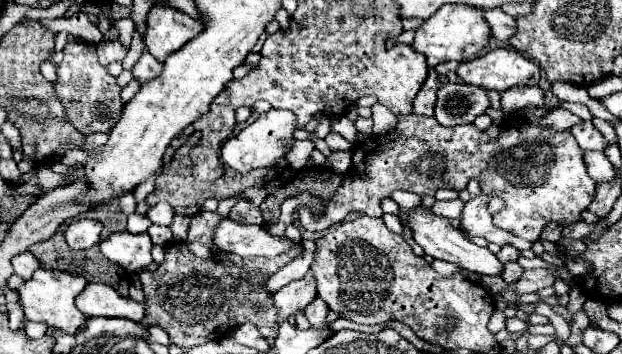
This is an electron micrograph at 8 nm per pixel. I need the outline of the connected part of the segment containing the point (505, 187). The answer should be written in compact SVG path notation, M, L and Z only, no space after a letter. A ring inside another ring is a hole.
M524 107L522 113L508 119L500 127L498 137L488 137L486 131L474 125L442 127L434 117L400 115L394 129L380 137L362 141L352 151L352 169L342 177L342 185L330 197L322 215L300 215L300 227L308 231L326 231L330 225L342 223L350 213L364 211L370 217L382 217L382 199L392 191L410 191L434 195L438 189L466 189L470 179L478 179L488 195L504 201L504 209L496 213L496 227L536 243L542 229L554 221L562 227L580 221L580 213L592 203L596 181L588 177L582 159L582 149L572 141L572 133L558 133L542 127L538 119L548 115L540 107ZM436 155L442 173L424 175L418 171L420 157Z

